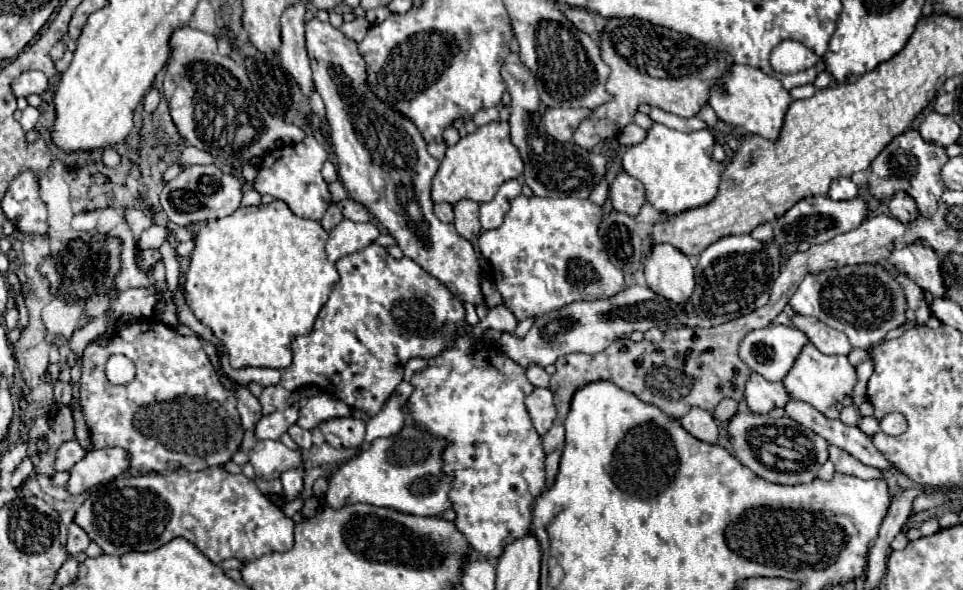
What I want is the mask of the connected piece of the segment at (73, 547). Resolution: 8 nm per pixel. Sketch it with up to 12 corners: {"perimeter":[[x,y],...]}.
{"perimeter":[[68,525],[66,551],[86,551],[90,539],[80,525]]}

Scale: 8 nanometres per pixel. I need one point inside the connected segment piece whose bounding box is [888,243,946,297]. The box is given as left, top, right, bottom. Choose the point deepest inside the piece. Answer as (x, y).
(921, 263)

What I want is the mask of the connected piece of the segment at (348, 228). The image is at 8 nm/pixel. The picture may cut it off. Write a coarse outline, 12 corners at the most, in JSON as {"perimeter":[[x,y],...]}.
{"perimeter":[[344,219],[330,231],[326,255],[336,263],[378,239],[372,223]]}

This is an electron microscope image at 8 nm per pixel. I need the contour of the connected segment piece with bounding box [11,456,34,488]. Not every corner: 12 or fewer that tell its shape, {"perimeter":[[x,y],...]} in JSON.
{"perimeter":[[26,456],[15,469],[11,486],[16,488],[30,475],[34,462]]}

